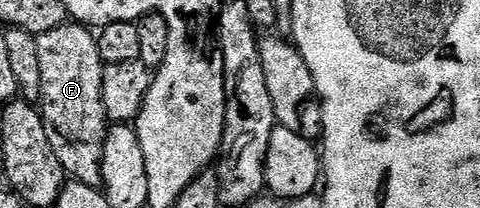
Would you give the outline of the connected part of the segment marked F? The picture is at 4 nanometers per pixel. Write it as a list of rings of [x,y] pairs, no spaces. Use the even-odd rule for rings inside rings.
[[[76,21],[65,23],[59,29],[51,29],[37,36],[39,45],[39,67],[41,69],[41,94],[39,110],[51,134],[51,149],[55,149],[55,157],[59,157],[59,165],[63,165],[69,179],[83,181],[83,185],[102,186],[103,149],[109,136],[111,126],[105,106],[103,105],[103,69],[105,64],[99,57],[97,35],[88,26]]]

